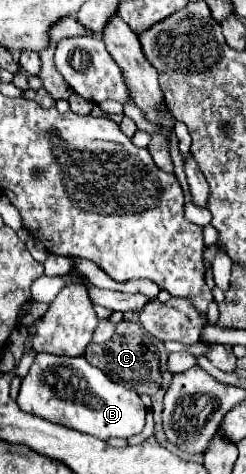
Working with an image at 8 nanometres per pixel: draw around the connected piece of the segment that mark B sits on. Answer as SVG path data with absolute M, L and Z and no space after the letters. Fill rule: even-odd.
M37 353L29 373L21 381L17 405L33 415L39 415L51 423L87 433L99 439L131 437L139 435L145 427L147 409L141 397L127 387L113 383L103 371L87 363L85 357L59 357L49 353ZM61 397L75 397L61 399Z

